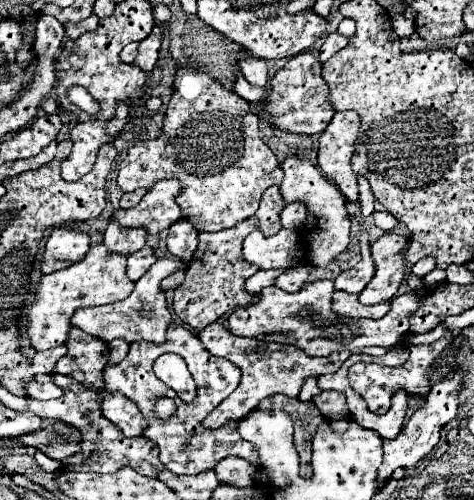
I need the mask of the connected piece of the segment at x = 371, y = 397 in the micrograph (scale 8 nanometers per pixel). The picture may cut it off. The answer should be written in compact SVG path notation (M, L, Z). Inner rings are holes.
M447 333L445 337L441 337L439 341L431 343L431 345L409 345L409 359L405 361L405 365L401 367L382 367L375 363L357 362L349 369L349 381L351 387L367 401L369 411L373 413L387 413L391 407L391 397L395 391L405 391L409 397L427 397L429 389L431 389L431 371L437 363L437 359L443 355L443 351L453 343L453 335Z

